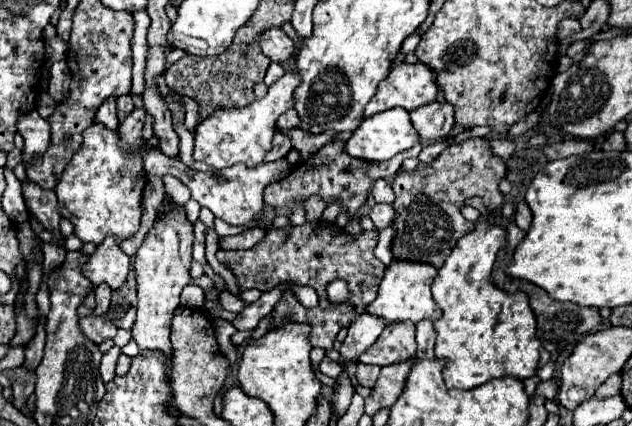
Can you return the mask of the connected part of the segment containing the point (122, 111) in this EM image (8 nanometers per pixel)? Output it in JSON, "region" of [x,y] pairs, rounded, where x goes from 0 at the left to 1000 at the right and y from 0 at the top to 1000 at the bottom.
{"region":[[[195,223],[185,232],[185,275],[188,275],[188,289],[195,284],[195,275],[201,275],[207,261],[210,261],[210,232],[207,223]]]}

